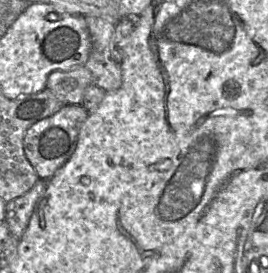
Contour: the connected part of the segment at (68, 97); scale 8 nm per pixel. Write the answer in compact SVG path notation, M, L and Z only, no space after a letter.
M81 66L69 71L52 72L47 78L46 89L64 105L81 105L84 90L91 84L90 71Z

